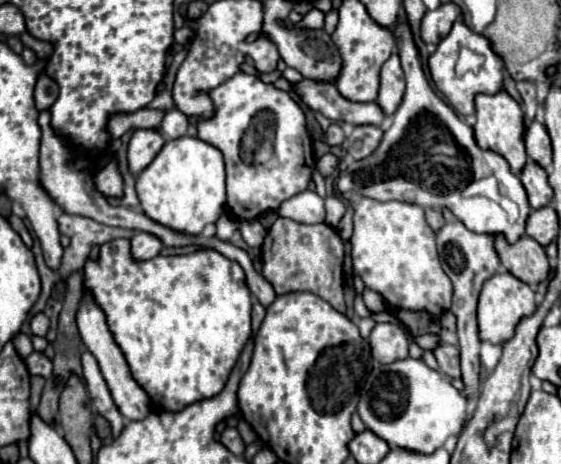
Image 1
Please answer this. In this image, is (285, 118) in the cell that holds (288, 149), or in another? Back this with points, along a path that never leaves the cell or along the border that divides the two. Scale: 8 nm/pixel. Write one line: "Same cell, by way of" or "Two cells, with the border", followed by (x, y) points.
Same cell, by way of (281, 134)

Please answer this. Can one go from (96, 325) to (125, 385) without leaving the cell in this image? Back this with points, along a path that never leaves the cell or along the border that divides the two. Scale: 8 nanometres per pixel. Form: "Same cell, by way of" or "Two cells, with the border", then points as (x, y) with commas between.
Same cell, by way of (111, 355)

